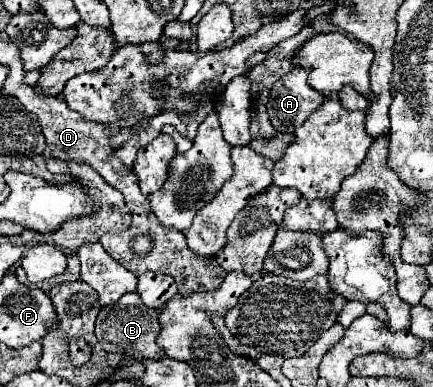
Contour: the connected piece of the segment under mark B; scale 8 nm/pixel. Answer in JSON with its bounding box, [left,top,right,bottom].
[95,293,165,359]

